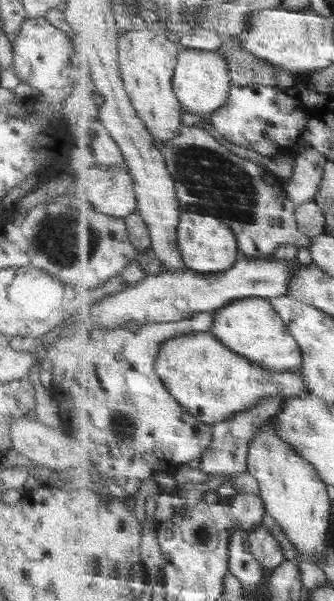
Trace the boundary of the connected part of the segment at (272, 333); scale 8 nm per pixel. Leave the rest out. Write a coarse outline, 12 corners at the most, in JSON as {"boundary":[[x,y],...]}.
{"boundary":[[244,298],[211,332],[270,370],[300,371],[303,347],[276,306]]}

